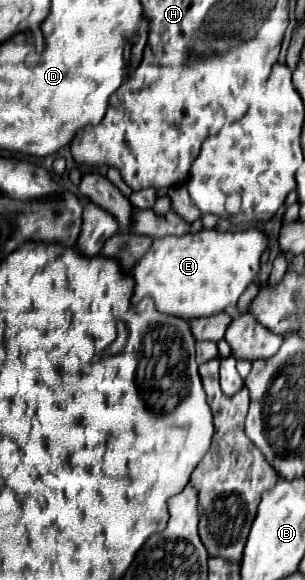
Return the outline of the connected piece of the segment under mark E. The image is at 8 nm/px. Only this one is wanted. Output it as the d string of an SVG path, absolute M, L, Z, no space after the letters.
M257 228L243 232L219 232L199 230L183 236L167 236L153 242L151 250L139 260L135 270L135 292L131 302L139 302L143 296L155 298L155 306L165 314L177 314L179 318L213 316L225 310L233 310L239 296L261 272L261 256L269 246L269 236Z

